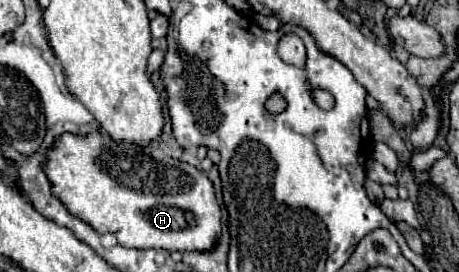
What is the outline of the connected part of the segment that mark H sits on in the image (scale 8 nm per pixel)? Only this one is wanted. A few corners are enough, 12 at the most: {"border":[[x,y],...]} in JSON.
{"border":[[102,132],[62,134],[44,170],[126,248],[212,250],[214,184]]}

